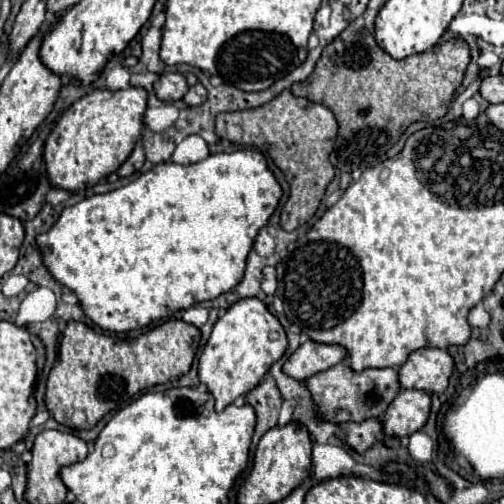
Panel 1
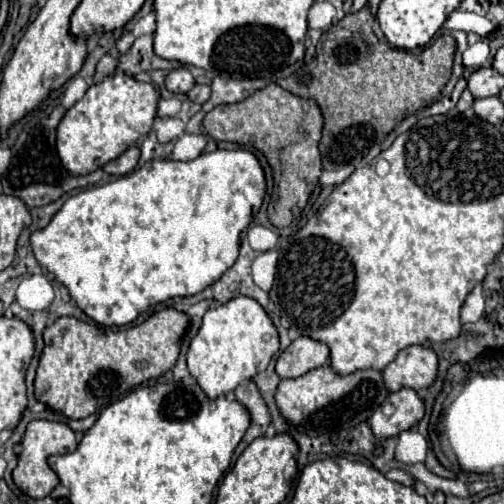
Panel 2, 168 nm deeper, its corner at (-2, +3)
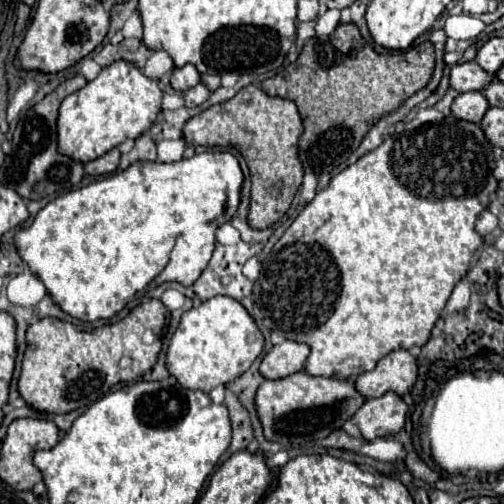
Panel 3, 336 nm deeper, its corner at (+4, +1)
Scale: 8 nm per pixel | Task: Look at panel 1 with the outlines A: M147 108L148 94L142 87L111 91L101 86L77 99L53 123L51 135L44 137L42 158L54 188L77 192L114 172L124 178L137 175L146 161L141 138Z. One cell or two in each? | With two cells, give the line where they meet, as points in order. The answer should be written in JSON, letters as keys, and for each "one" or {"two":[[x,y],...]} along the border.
{"A":{"two":[[140,141],[116,169],[116,172]]}}

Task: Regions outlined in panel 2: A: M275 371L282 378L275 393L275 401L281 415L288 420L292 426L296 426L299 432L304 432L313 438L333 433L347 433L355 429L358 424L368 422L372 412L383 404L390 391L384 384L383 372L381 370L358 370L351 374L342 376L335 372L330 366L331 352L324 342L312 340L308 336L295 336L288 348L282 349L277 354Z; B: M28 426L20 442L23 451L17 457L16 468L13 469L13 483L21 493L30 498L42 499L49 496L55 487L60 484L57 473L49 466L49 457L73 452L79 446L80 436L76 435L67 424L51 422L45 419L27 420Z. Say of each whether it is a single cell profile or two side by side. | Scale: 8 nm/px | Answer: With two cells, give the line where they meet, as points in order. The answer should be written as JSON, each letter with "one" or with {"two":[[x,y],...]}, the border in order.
{"A":{"two":[[329,365],[319,365],[297,377],[282,379]]},"B":"one"}

